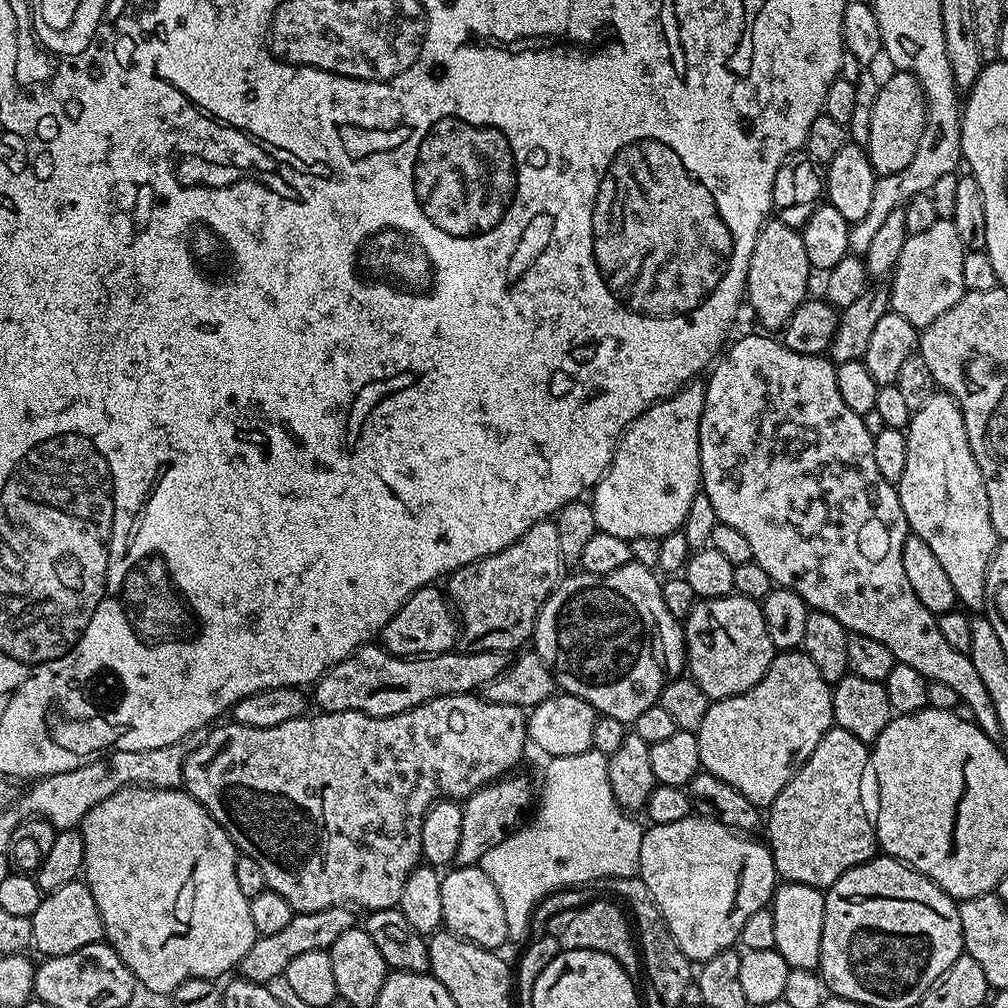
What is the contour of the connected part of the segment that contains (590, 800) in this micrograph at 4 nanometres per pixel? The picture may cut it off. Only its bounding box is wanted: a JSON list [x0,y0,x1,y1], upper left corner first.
[479,750,644,940]

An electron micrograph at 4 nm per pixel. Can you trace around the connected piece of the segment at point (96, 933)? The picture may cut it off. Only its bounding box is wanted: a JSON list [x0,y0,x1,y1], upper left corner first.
[30,878,105,958]

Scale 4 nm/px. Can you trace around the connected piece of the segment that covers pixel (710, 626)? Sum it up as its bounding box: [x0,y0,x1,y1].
[682,595,774,700]

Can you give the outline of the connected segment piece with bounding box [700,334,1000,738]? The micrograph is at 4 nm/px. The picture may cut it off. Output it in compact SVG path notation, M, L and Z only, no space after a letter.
M760 335L764 336L744 336L732 349L729 347L711 369L712 377L706 380L704 409L700 419L700 479L702 490L706 498L710 498L719 523L734 526L734 530L739 530L745 536L746 542L750 542L752 559L758 566L762 566L762 570L766 570L766 574L770 574L773 585L794 590L808 603L809 609L838 618L838 622L842 622L842 626L847 628L849 633L878 638L878 642L882 642L891 650L897 662L914 666L914 670L921 672L925 680L946 682L946 686L954 690L957 701L968 704L970 710L974 710L974 723L987 736L999 737L998 714L994 714L994 702L990 702L990 694L986 694L986 685L983 684L982 678L978 678L974 662L966 652L954 650L954 646L950 646L950 642L942 638L942 630L938 630L937 617L930 610L926 610L922 602L918 602L918 594L914 594L910 578L906 578L906 566L902 566L902 546L910 535L910 529L906 514L902 510L900 494L897 485L882 478L882 473L874 462L874 442L869 431L863 426L862 416L850 410L850 406L846 406L846 401L838 391L836 365L823 355L811 356L795 352L784 347L779 339L771 340L768 337L771 335Z

